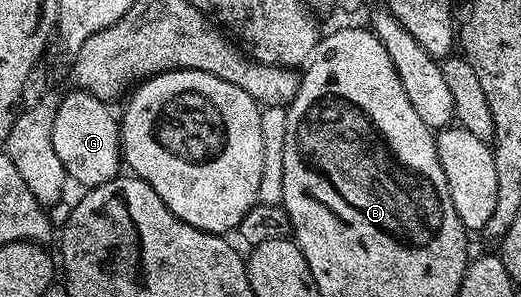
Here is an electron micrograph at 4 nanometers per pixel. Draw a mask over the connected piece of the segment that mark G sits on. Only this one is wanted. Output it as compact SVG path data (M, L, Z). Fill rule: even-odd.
M70 91L58 105L53 127L53 149L65 166L67 178L73 184L81 183L81 188L91 189L121 174L120 124L117 112L112 112L107 102L88 91Z

